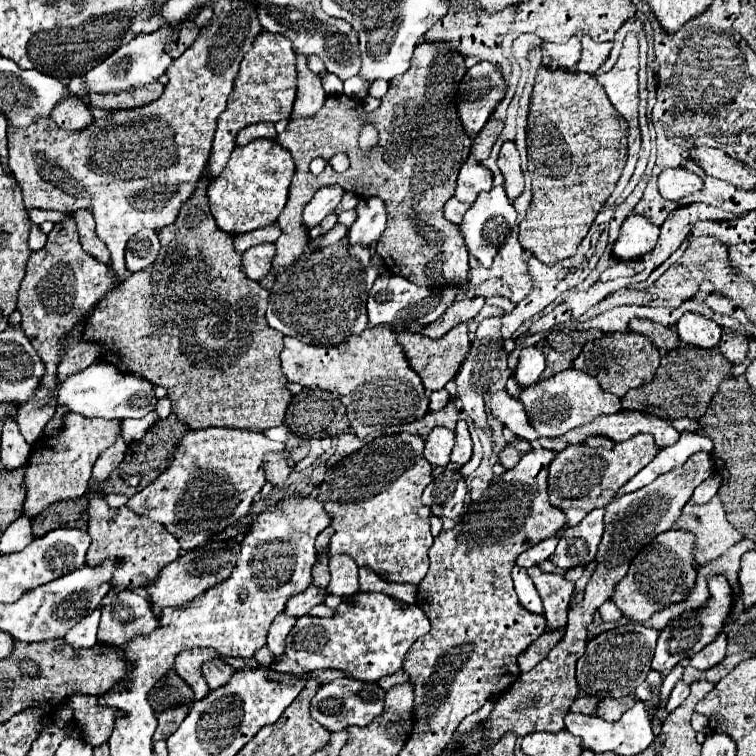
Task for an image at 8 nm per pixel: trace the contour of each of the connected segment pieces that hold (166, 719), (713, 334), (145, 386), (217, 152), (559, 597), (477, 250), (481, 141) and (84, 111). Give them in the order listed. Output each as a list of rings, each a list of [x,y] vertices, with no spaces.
[[[179,706],[179,708],[161,712],[157,718],[159,724],[153,734],[153,740],[167,740],[179,728],[179,724],[185,720],[185,716],[187,716],[187,706]]]
[[[685,312],[677,324],[677,334],[685,344],[701,346],[701,348],[715,348],[719,344],[719,338],[723,334],[721,326],[715,324],[713,320],[695,314],[695,312]]]
[[[93,362],[83,372],[69,376],[65,382],[59,382],[57,388],[57,406],[67,406],[71,412],[83,414],[87,418],[105,418],[105,420],[125,420],[125,418],[143,418],[155,406],[155,384],[145,378],[123,374],[115,366],[105,362]]]
[[[261,32],[251,46],[251,52],[241,62],[237,78],[233,82],[233,92],[227,100],[227,110],[217,120],[217,132],[213,138],[211,156],[207,162],[207,172],[211,178],[219,176],[223,166],[227,164],[235,144],[235,136],[241,128],[255,124],[255,122],[279,122],[291,118],[291,108],[295,102],[295,86],[297,70],[295,70],[295,52],[291,48],[291,40],[279,34]]]
[[[539,566],[527,570],[545,606],[545,620],[549,630],[567,626],[567,612],[573,598],[573,582],[559,574],[547,574]]]
[[[495,186],[489,192],[481,192],[479,198],[473,202],[473,206],[465,212],[463,222],[459,224],[461,234],[465,238],[465,246],[469,250],[469,256],[475,256],[483,266],[489,268],[499,246],[507,240],[507,236],[515,224],[515,218],[517,218],[517,212],[515,212],[511,200],[507,198],[503,186]]]
[[[489,118],[489,122],[483,126],[483,130],[479,132],[479,136],[475,138],[471,156],[473,156],[477,162],[487,160],[489,154],[491,154],[493,144],[497,142],[497,138],[499,138],[501,132],[503,132],[503,122],[501,122],[501,120],[495,120],[495,118]]]
[[[67,96],[63,104],[57,104],[55,112],[51,112],[51,118],[63,130],[83,130],[93,122],[89,108],[75,96]]]

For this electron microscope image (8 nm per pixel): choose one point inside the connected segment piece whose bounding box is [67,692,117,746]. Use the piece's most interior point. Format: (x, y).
(96, 722)

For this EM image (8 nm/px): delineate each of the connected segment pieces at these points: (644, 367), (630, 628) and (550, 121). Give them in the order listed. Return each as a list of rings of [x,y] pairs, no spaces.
[[[613,332],[605,334],[599,340],[591,340],[585,344],[581,354],[573,362],[575,368],[595,376],[603,390],[623,396],[631,388],[639,388],[653,380],[657,368],[659,368],[659,350],[653,346],[653,342],[637,332]]]
[[[629,622],[625,626],[597,634],[587,642],[585,654],[577,662],[577,684],[589,696],[627,696],[645,680],[651,670],[659,632],[643,624]]]
[[[541,66],[531,98],[527,154],[529,172],[533,178],[533,200],[527,216],[519,224],[519,242],[535,258],[551,266],[575,254],[595,216],[611,196],[627,160],[627,122],[617,114],[605,94],[605,88],[599,86],[591,74],[549,70]]]

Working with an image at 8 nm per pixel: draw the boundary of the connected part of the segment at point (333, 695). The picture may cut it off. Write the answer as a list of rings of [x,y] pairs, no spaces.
[[[337,678],[319,688],[317,696],[311,702],[311,716],[329,732],[337,732],[347,726],[367,726],[375,716],[383,712],[383,702],[385,702],[385,692],[383,688],[379,688],[377,682],[363,684],[351,678]]]

